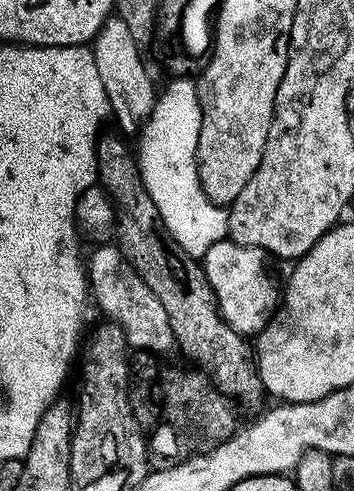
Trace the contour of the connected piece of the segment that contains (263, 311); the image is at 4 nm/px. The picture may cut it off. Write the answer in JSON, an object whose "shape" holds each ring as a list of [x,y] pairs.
{"shape":[[[231,238],[219,240],[202,258],[204,277],[212,287],[212,295],[216,298],[216,306],[220,309],[224,321],[241,334],[259,334],[269,323],[268,315],[272,312],[272,280],[264,269],[265,253],[259,248],[253,248],[244,242],[237,242]]]}

